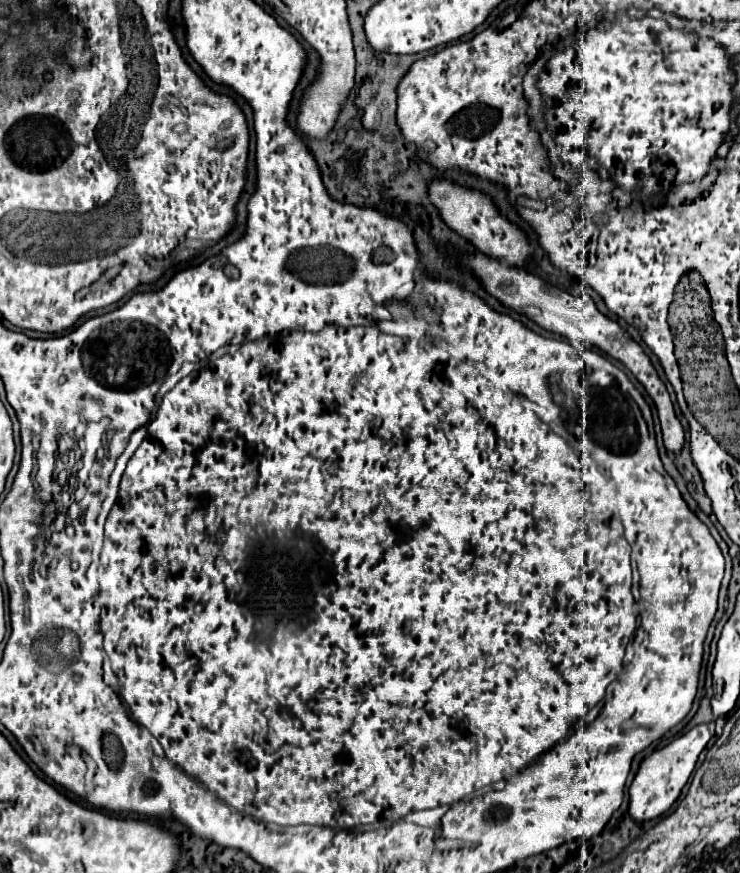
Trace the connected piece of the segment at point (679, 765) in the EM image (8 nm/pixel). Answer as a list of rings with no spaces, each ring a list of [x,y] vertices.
[[[712,723],[696,725],[688,733],[684,733],[680,739],[674,739],[670,745],[666,745],[664,749],[648,755],[642,761],[642,765],[640,765],[636,777],[630,785],[630,791],[628,791],[630,793],[628,813],[634,821],[656,819],[672,807],[672,803],[678,799],[680,791],[688,783],[688,779],[690,779],[690,775],[696,767],[698,755],[704,751],[704,747],[706,747],[706,743],[710,741],[712,735],[714,735],[714,725]]]

